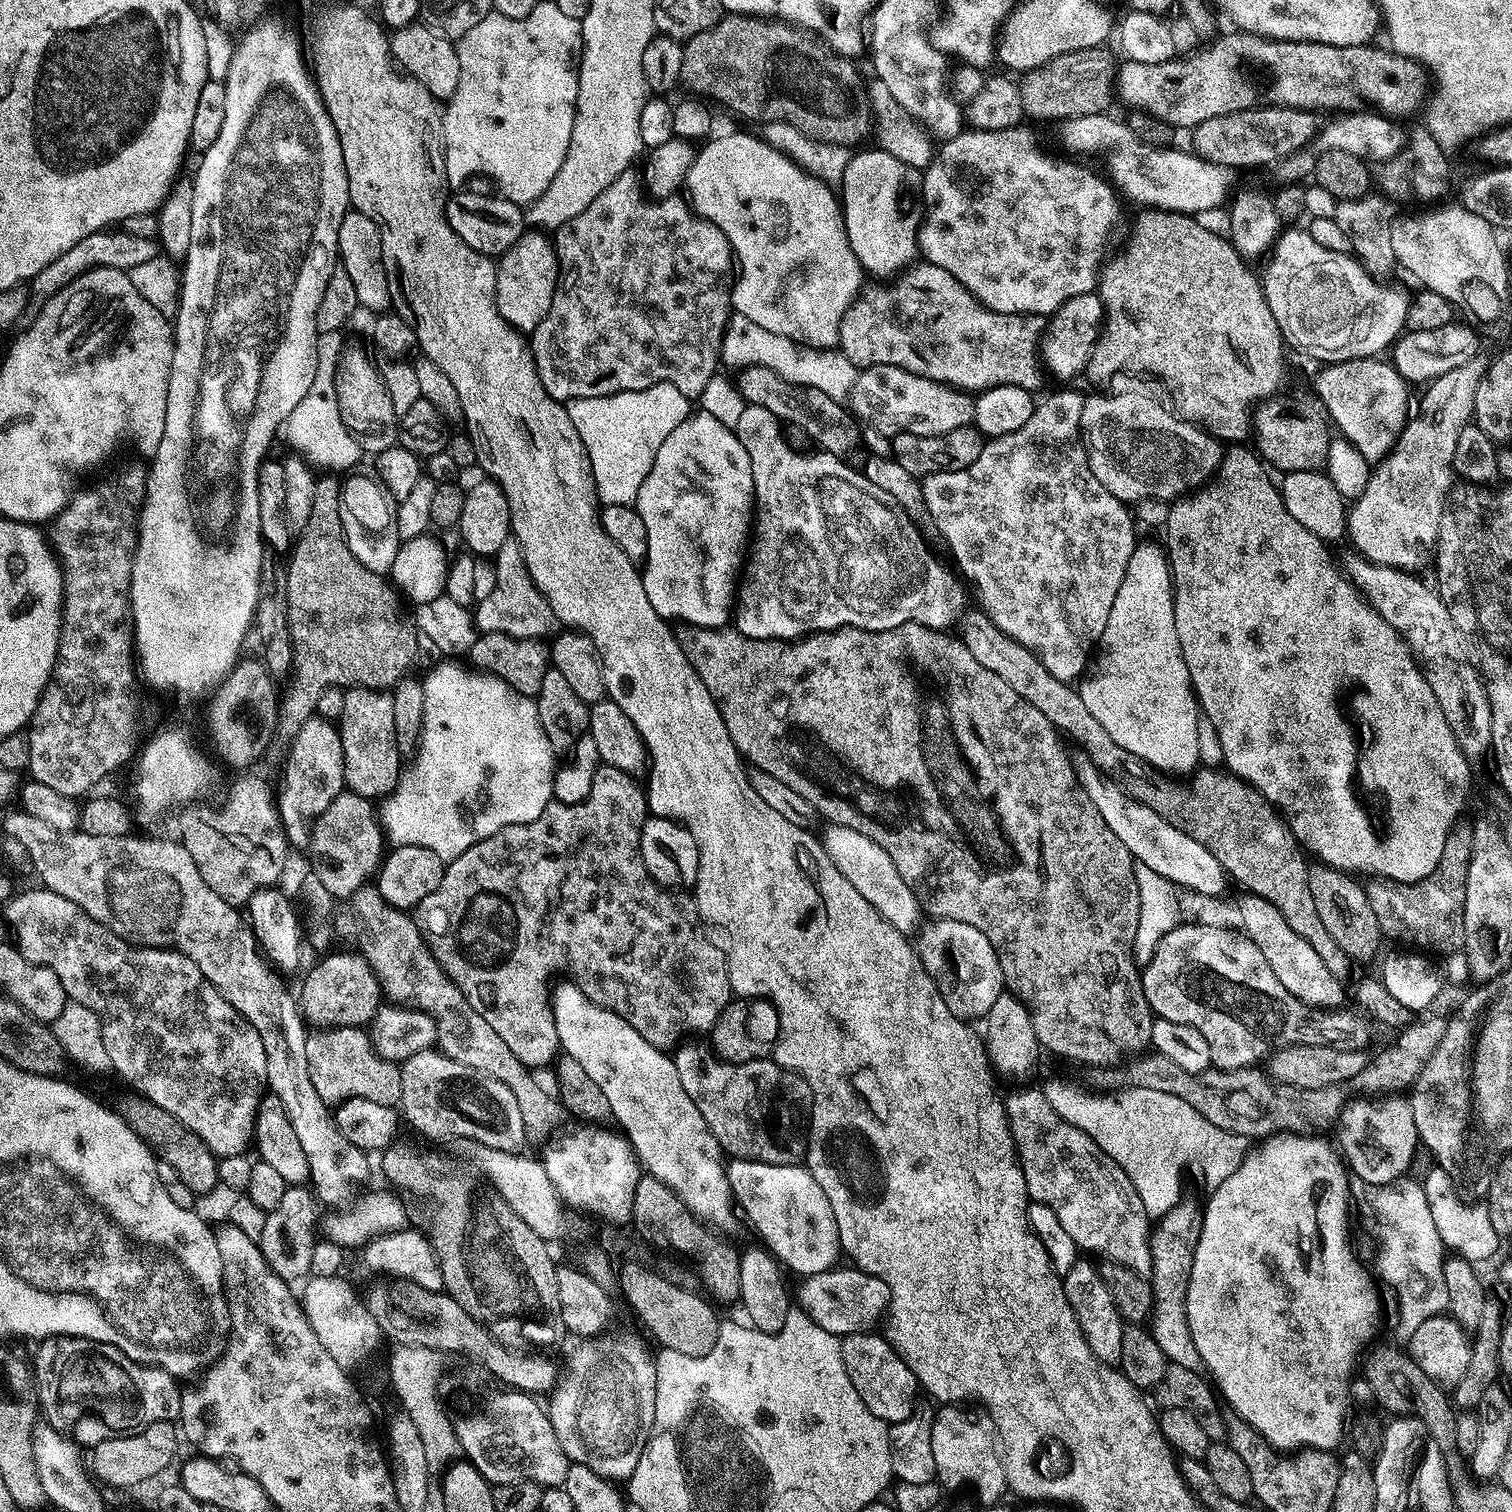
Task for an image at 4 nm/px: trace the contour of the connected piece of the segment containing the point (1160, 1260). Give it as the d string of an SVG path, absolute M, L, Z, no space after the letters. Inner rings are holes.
M1188 1198L1181 1199L1164 1216L1155 1221L1150 1232L1152 1246L1152 1315L1150 1331L1154 1342L1162 1346L1162 1354L1168 1361L1186 1370L1205 1371L1202 1354L1194 1346L1190 1334L1190 1322L1186 1314L1186 1290L1190 1282L1190 1270L1194 1266L1194 1254L1200 1241L1200 1228L1204 1224L1204 1208Z

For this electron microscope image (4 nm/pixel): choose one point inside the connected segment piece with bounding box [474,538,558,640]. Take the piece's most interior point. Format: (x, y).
(515, 605)

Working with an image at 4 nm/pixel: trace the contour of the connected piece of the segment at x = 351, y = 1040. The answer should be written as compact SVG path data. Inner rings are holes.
M363 1027L329 1028L309 1035L306 1062L310 1066L310 1082L314 1082L314 1090L318 1090L329 1106L339 1106L350 1098L370 1098L370 1102L393 1106L400 1103L400 1068L377 1054L371 1035Z

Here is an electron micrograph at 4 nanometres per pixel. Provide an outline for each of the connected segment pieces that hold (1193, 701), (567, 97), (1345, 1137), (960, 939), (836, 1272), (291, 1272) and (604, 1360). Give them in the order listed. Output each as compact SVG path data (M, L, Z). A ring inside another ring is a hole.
M1140 542L1130 554L1094 663L1079 681L1078 691L1086 710L1102 722L1102 730L1124 752L1134 754L1147 765L1154 764L1158 767L1155 769L1166 774L1188 774L1200 764L1198 734L1202 731L1202 712L1174 626L1172 570L1161 545L1159 548Z
M538 2L530 15L521 20L506 18L499 14L489 14L483 17L474 25L471 32L463 33L455 41L455 46L456 57L460 63L460 81L458 82L458 90L453 94L452 99L447 101L441 117L441 131L443 137L447 139L444 155L444 176L447 178L448 187L452 190L460 190L474 176L488 176L494 180L497 186L495 189L507 200L521 206L527 206L547 190L554 174L558 174L572 141L572 127L576 117L576 95L580 89L580 73L577 64L583 51L583 23L562 14L562 10L555 2L548 2L548 4Z
M1392 1094L1387 1098L1352 1098L1340 1112L1339 1147L1346 1153L1347 1163L1353 1169L1360 1168L1354 1172L1357 1181L1365 1184L1385 1184L1391 1180L1399 1180L1407 1173L1404 1171L1411 1166L1412 1159L1416 1156L1418 1137L1412 1105L1407 1099L1399 1100L1398 1097L1400 1096ZM1375 1156L1376 1168L1372 1168L1372 1159Z
M934 918L921 927L918 937L916 946L923 968L935 982L947 1008L964 1020L985 1017L990 1006L1004 992L1000 959L986 934L970 923Z
M833 1266L826 1272L803 1277L799 1281L800 1289L795 1289L794 1300L799 1309L804 1311L822 1330L838 1337L846 1337L859 1332L873 1331L881 1323L888 1311L888 1303L892 1295L888 1284L882 1278L874 1278L861 1268Z
M290 1186L286 1194L282 1194L278 1206L274 1206L274 1210L265 1215L258 1243L270 1270L274 1270L278 1278L300 1282L309 1275L311 1254L318 1241L316 1208L318 1209L318 1201L311 1187Z
M611 1332L577 1343L580 1345L569 1358L568 1369L565 1372L563 1369L550 1396L552 1405L547 1405L546 1411L554 1426L554 1434L558 1434L558 1442L562 1442L562 1450L571 1463L586 1466L594 1470L594 1474L605 1476L610 1481L627 1482L634 1474L638 1458L642 1458L648 1436L652 1433L656 1405L656 1361L653 1353L648 1353L643 1335Z

